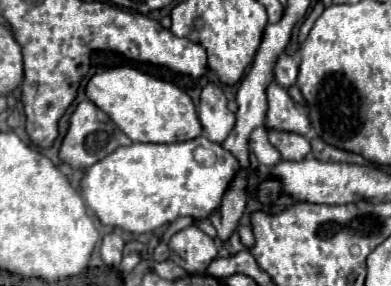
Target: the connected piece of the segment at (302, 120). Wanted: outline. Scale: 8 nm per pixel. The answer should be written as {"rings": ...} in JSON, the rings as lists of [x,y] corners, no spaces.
{"rings":[[[274,81],[266,89],[268,95],[268,111],[266,111],[266,129],[276,131],[294,131],[294,133],[308,133],[310,121],[306,115],[304,105],[296,103],[286,89],[276,85]]]}

